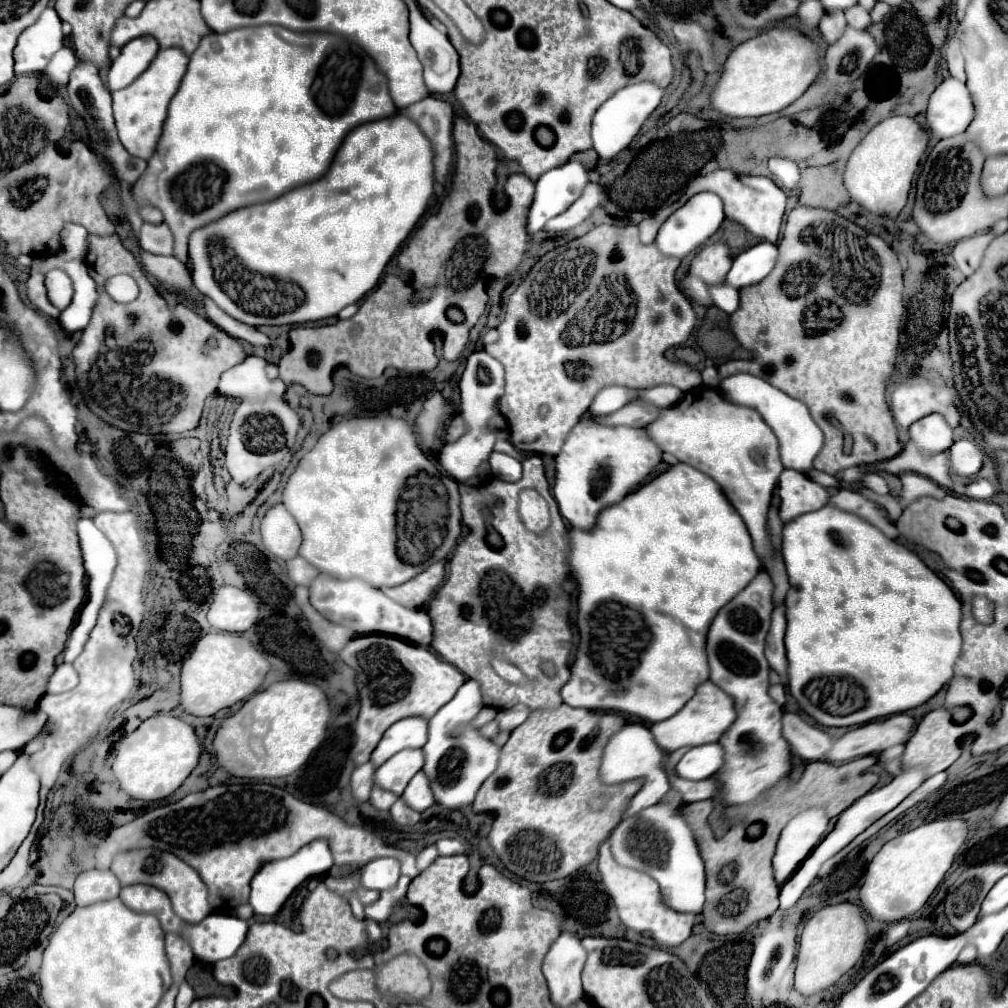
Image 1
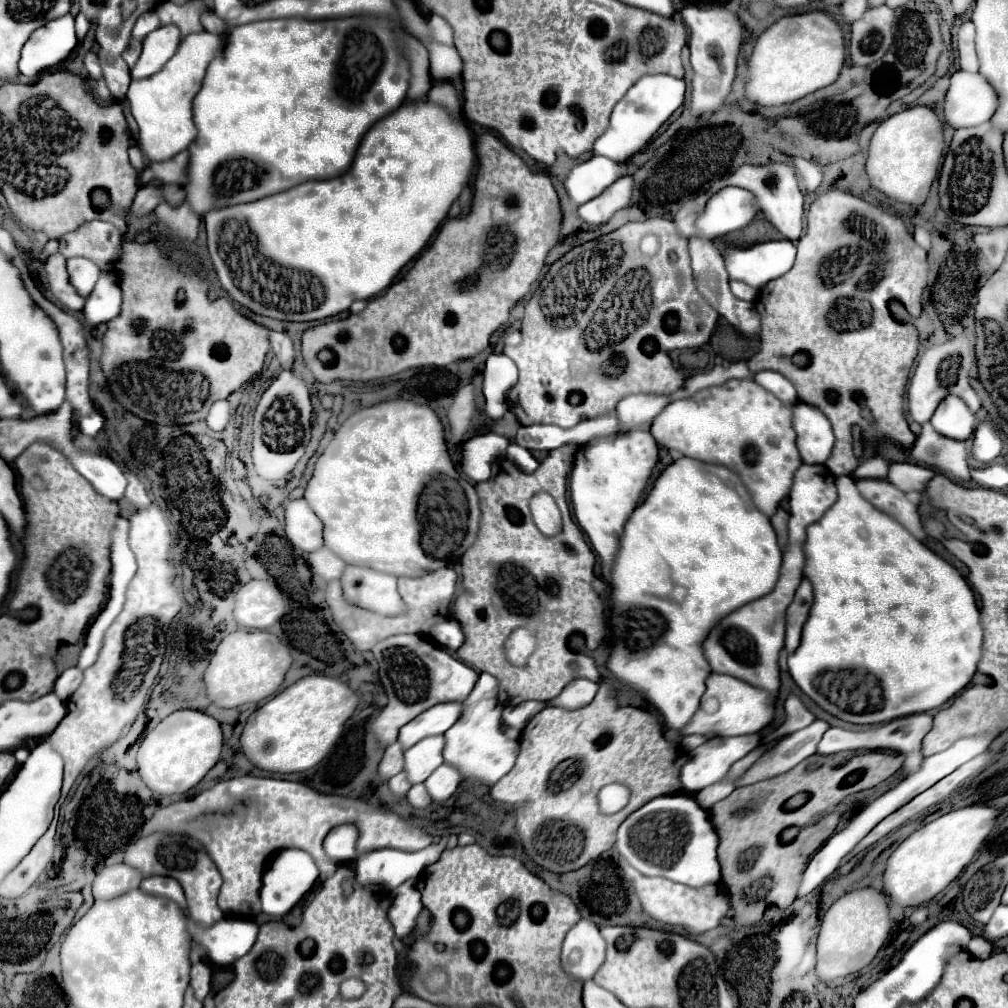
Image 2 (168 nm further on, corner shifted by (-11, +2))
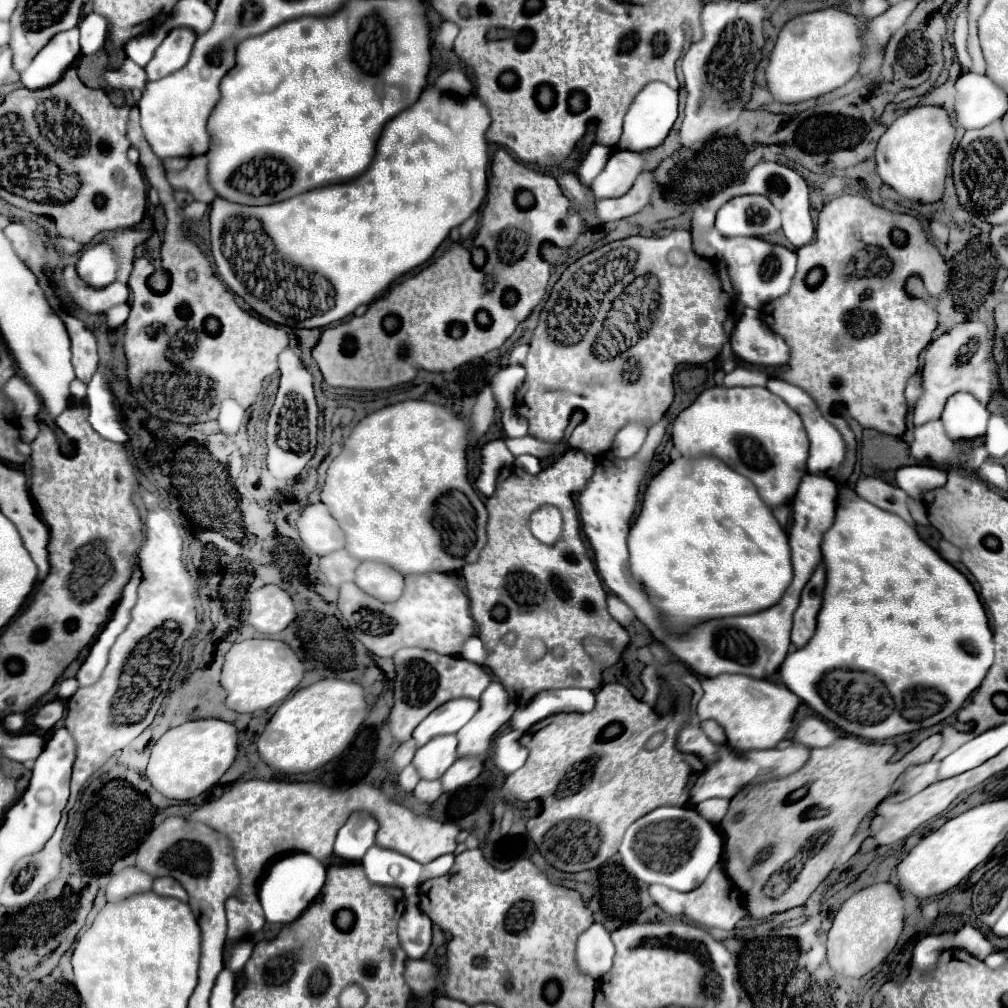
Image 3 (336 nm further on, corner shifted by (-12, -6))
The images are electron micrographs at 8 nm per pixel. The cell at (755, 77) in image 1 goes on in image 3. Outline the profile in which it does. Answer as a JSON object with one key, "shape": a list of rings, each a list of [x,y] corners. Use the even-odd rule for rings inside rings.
{"shape":[[[834,7],[798,15],[784,25],[772,49],[766,67],[768,89],[780,103],[818,99],[842,87],[858,73],[862,53],[864,49],[860,41],[860,25],[854,15]]]}

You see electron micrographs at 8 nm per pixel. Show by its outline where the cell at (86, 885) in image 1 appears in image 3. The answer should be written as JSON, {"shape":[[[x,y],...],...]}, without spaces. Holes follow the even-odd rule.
{"shape":[[[126,867],[124,871],[116,873],[112,881],[106,887],[106,899],[108,901],[122,901],[134,893],[150,891],[154,883],[154,877],[140,871],[138,867]]]}

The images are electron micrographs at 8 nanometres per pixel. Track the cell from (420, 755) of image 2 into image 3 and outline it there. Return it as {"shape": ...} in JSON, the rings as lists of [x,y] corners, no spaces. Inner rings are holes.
{"shape":[[[438,735],[420,747],[412,759],[422,779],[438,779],[458,759],[456,735]]]}

